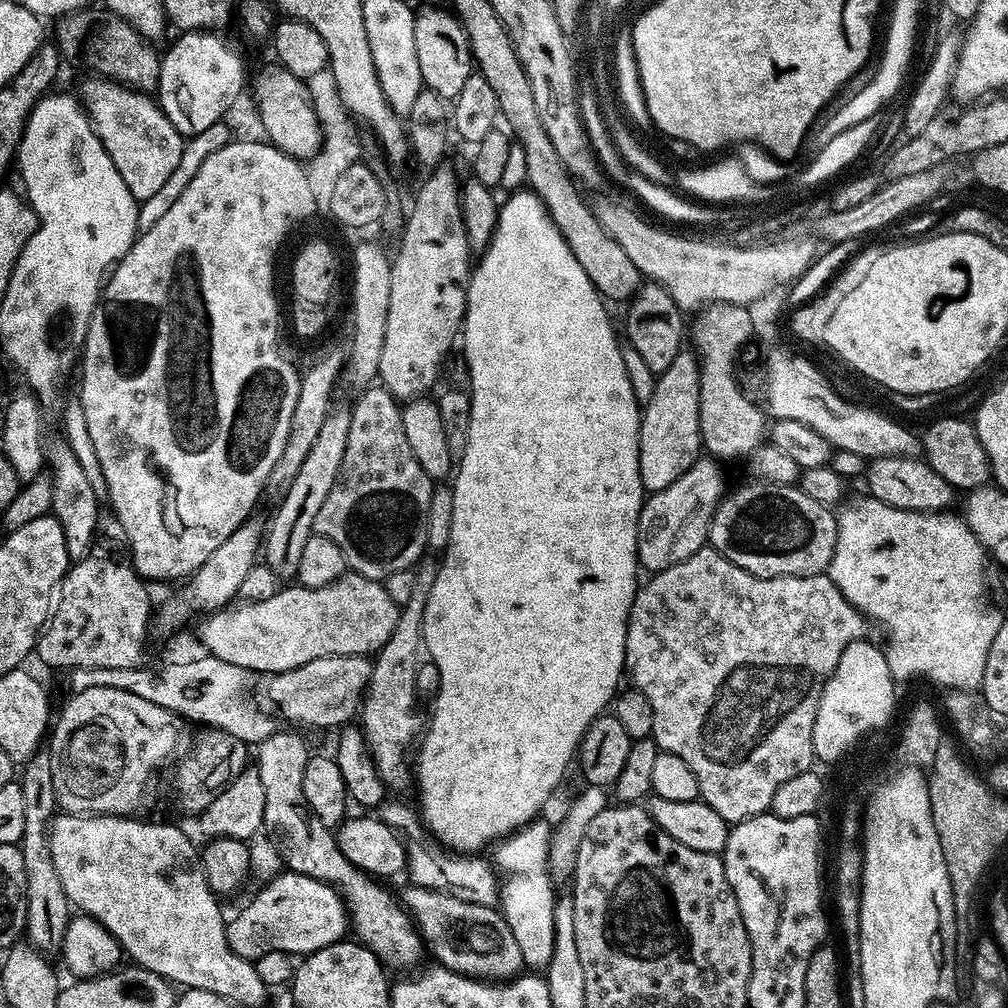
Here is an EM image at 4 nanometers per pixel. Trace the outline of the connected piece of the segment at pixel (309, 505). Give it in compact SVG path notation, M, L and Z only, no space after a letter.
M347 403L332 404L306 462L302 462L294 482L290 482L283 496L279 497L277 504L280 505L277 506L272 521L266 524L266 535L262 540L262 560L270 566L270 570L274 570L281 582L291 581L298 574L298 565L302 563L302 549L314 535L314 518L318 518L318 510L322 510L322 502L326 502L326 494L330 494L334 478L338 478L342 454L346 454L346 438L350 438L351 417L352 409Z

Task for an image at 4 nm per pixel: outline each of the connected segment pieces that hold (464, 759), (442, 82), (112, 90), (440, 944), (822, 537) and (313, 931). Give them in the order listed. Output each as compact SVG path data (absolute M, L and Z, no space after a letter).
M516 190L511 193L508 201L499 205L496 214L496 229L492 235L492 240L488 247L479 253L477 262L471 269L468 278L468 305L464 311L464 323L462 325L462 344L464 340L464 364L468 367L468 397L470 398L470 414L468 415L468 437L466 438L466 450L462 458L455 465L454 479L450 487L454 494L454 523L450 526L450 542L444 547L442 553L442 563L437 567L436 577L434 578L434 590L430 590L430 598L426 602L426 614L424 615L424 642L423 651L432 659L432 664L436 667L436 672L440 675L440 689L436 692L436 705L432 708L432 721L427 721L426 731L419 741L418 747L414 752L414 788L420 791L420 804L418 803L418 815L424 822L424 827L449 850L455 850L460 854L476 854L489 846L495 845L504 839L505 836L511 836L520 828L525 828L530 821L537 819L544 808L544 803L552 796L552 791L564 780L564 775L568 772L568 763L573 763L580 747L580 740L586 734L588 725L605 711L604 708L613 703L618 689L621 687L620 676L625 675L624 655L626 654L626 630L628 629L628 615L632 609L632 603L636 597L638 579L638 561L636 551L638 550L638 518L640 511L646 499L646 493L642 486L640 477L640 467L638 458L640 457L640 413L642 406L634 398L634 390L630 390L630 378L626 378L626 362L622 362L620 353L620 344L616 340L616 332L612 329L612 324L608 321L608 312L605 301L599 292L586 278L586 270L582 270L582 265L578 263L578 258L570 254L570 246L562 238L562 234L552 224L550 214L546 206L536 197L535 192L531 190Z
M447 7L444 8L424 8L416 12L414 51L418 54L418 70L422 70L425 89L438 94L446 102L452 102L474 71L474 61L464 27Z
M95 74L78 91L88 120L92 123L94 134L102 142L114 170L122 174L126 190L137 202L153 197L169 181L170 174L181 161L185 137L166 118L159 103L149 93L138 92L126 84L117 84L115 80L106 80Z
M413 884L399 894L402 905L407 908L425 947L436 958L435 963L449 968L473 980L503 982L513 979L525 971L522 950L505 922L503 913L495 907L467 903L448 892Z
M767 482L752 483L756 484L744 484L733 492L731 489L721 500L710 522L708 544L719 550L726 558L730 558L734 566L742 566L742 570L761 578L818 576L827 573L834 558L836 545L836 516L833 509L814 502L814 498L802 494L798 486Z
M285 871L283 875L274 877L233 920L231 917L227 921L228 945L234 954L253 962L271 952L287 952L293 958L303 958L345 939L350 921L340 893L331 884L323 884L297 872Z

